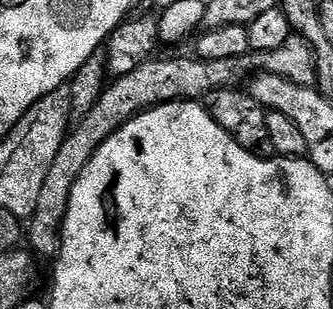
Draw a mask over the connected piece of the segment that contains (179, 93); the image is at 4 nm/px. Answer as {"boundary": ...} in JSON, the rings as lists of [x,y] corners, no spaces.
{"boundary":[[[293,34],[277,50],[252,51],[241,58],[223,58],[221,62],[209,62],[198,58],[159,59],[146,60],[141,66],[137,66],[137,70],[114,77],[103,89],[93,110],[81,119],[79,125],[72,127],[63,139],[61,150],[57,150],[57,158],[53,158],[53,166],[49,166],[49,174],[45,174],[45,183],[41,186],[41,195],[37,198],[37,210],[33,210],[25,228],[26,243],[31,243],[31,248],[37,255],[58,257],[63,223],[69,210],[69,198],[77,178],[83,172],[83,167],[93,158],[95,151],[134,116],[140,116],[150,108],[174,100],[202,101],[210,92],[220,92],[222,88],[242,85],[243,79],[246,81],[258,72],[277,74],[277,78],[285,78],[302,88],[316,87],[315,51],[311,49],[309,41],[298,34]]]}

